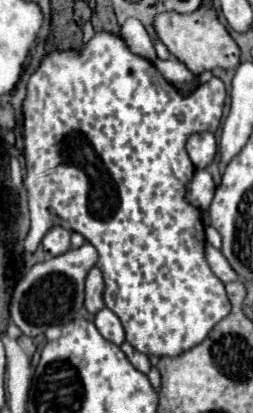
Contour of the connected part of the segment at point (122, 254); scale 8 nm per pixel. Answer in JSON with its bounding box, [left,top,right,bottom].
[24,33,230,357]

